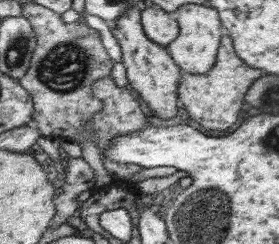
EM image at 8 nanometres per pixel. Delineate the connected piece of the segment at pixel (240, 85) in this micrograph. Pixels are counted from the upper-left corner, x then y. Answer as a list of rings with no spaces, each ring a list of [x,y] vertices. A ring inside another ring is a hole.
[[[225,33],[219,40],[220,46],[212,68],[206,74],[188,74],[179,78],[179,100],[187,118],[206,130],[226,130],[238,120],[238,112],[244,108],[243,99],[248,86],[262,76],[260,70],[246,66],[234,52],[231,38]]]

